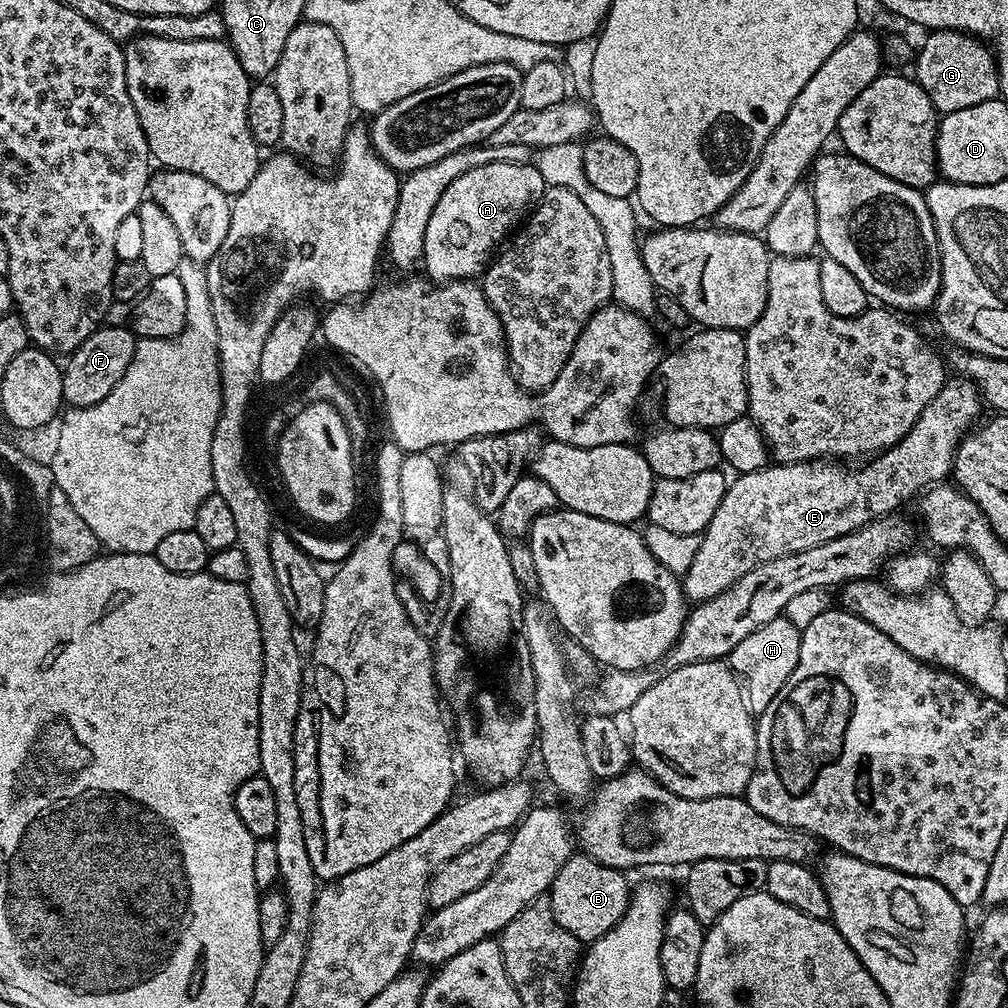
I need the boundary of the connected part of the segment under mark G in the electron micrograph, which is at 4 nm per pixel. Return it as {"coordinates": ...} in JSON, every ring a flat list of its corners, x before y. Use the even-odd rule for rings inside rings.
{"coordinates":[[941,28,929,31,925,36,928,37,924,45,918,48,914,56,914,79,922,86,922,90,926,90,937,113,963,110,999,97,1000,79,996,73,996,58,993,49,985,41,966,32]]}

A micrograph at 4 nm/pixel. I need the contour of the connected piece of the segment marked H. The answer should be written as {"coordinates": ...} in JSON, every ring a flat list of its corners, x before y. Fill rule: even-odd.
{"coordinates":[[781,614,770,622,758,626,754,634,742,638,738,646,726,657,727,663,736,673,740,687,744,690,744,701,754,718,758,718,774,702,774,694,786,686,786,678,794,674,794,666,798,666,798,650,800,649,801,628,794,626,788,617]]}

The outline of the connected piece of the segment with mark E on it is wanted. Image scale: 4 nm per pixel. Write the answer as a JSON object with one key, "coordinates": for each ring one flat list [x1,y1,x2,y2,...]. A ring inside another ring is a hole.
{"coordinates":[[967,378,955,379,945,379,942,390,938,390,926,410,922,410,918,422,914,422,912,429,893,448,885,448,883,452,873,455,867,462,861,463,864,465,857,472,852,468,843,468,840,462,809,460,806,464,772,462,762,470,739,473,736,480,729,483,722,506,714,510,710,526,700,536,700,549,694,556,694,562,690,562,690,570,683,573,685,597,692,602,714,598,759,564,842,538,842,534,850,534,880,516,895,513,903,500,911,496,919,497,925,490,947,481,952,461,956,459,956,448,969,429,981,419,982,409,982,397,976,385]]}

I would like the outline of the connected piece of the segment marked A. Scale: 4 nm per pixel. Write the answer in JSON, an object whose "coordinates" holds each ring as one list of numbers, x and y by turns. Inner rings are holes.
{"coordinates":[[490,162,450,182,430,214,424,235,422,268,433,281,471,280,483,273,490,263,487,252,495,253,496,244,503,245,544,197,546,176,536,167,535,163]]}

